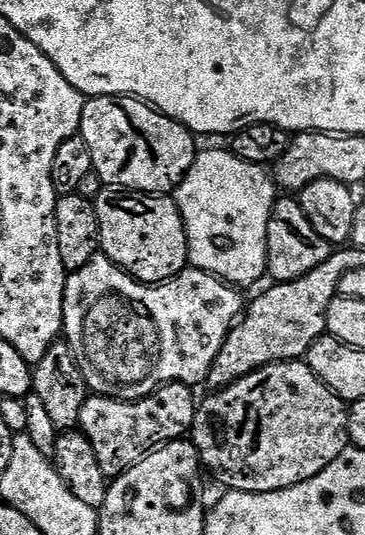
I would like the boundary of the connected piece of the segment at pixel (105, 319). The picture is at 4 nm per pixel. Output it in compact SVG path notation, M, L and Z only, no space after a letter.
M97 255L85 267L74 270L68 276L65 295L63 296L63 333L65 334L65 344L73 351L77 363L81 367L81 375L85 375L85 383L92 394L101 397L112 397L118 401L140 401L141 398L147 397L155 392L156 389L169 382L179 381L183 385L192 387L204 384L207 380L208 373L216 361L217 352L223 346L228 332L238 320L245 308L245 297L243 297L238 288L232 287L227 282L220 280L211 273L203 272L200 269L189 267L182 273L179 273L172 280L164 281L160 285L143 285L135 278L129 276L124 269L108 259L108 257Z

